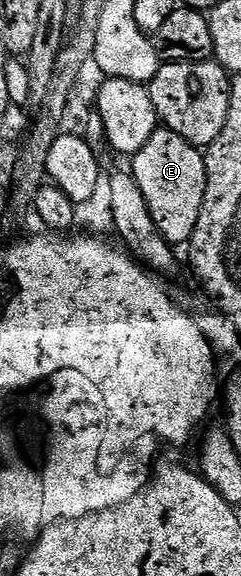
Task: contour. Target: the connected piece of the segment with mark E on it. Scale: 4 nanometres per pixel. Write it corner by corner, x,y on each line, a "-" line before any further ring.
159,127
151,139
147,139
145,146
132,154
131,161
133,178
139,183
139,191
143,191
143,199
147,199
155,227
159,227
165,240
170,243
188,242
204,203
205,158
202,150
175,135
175,131

